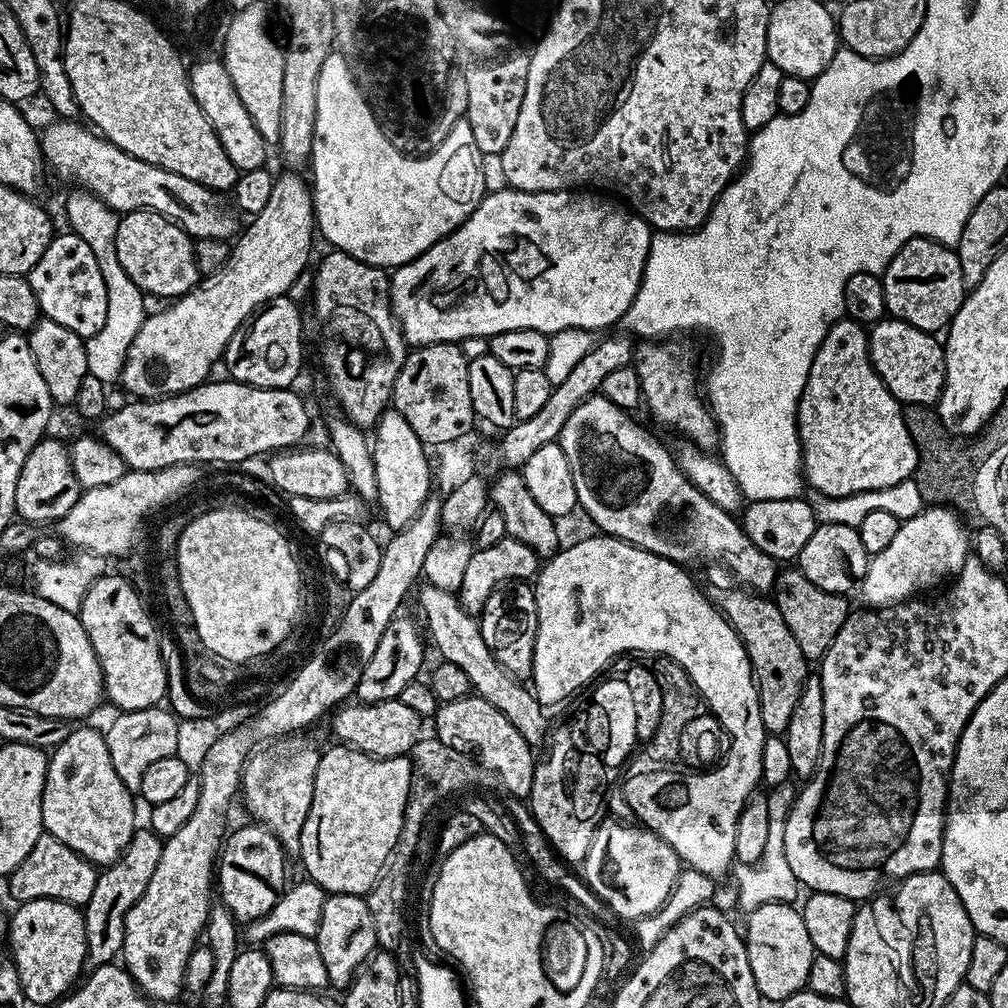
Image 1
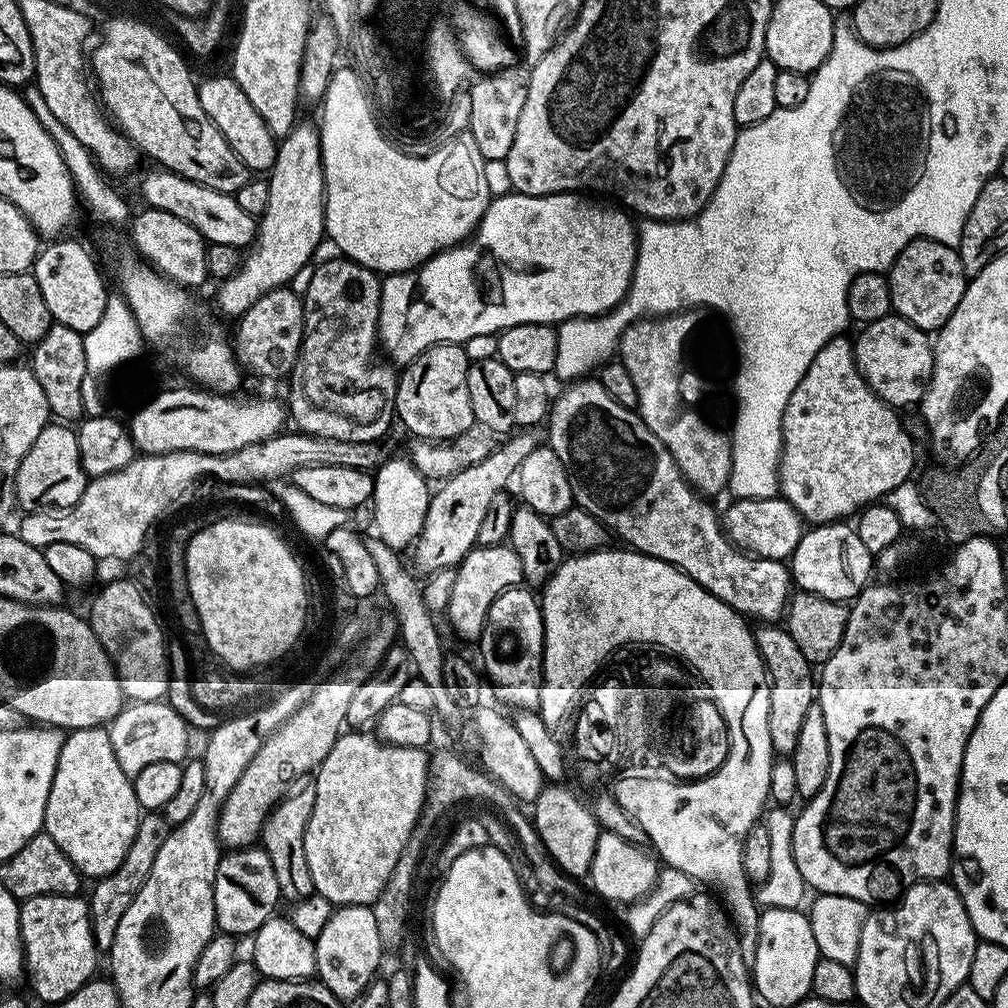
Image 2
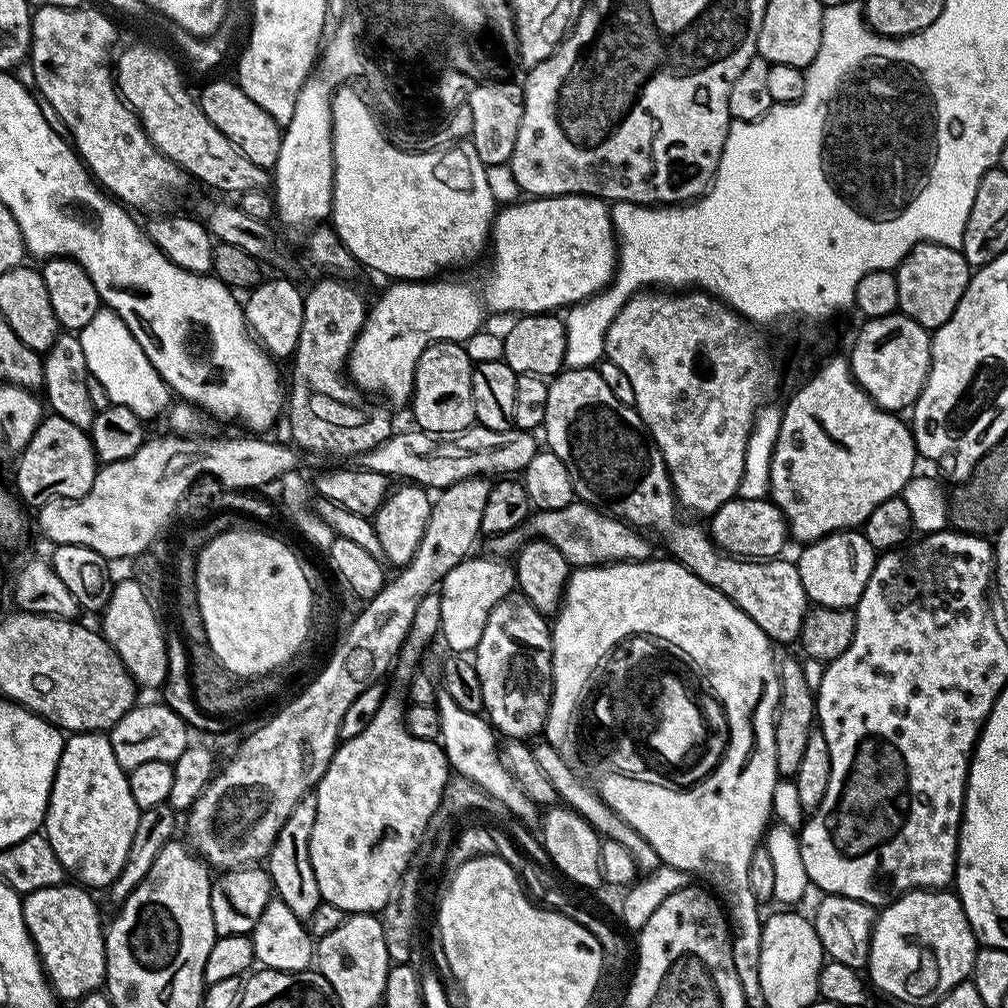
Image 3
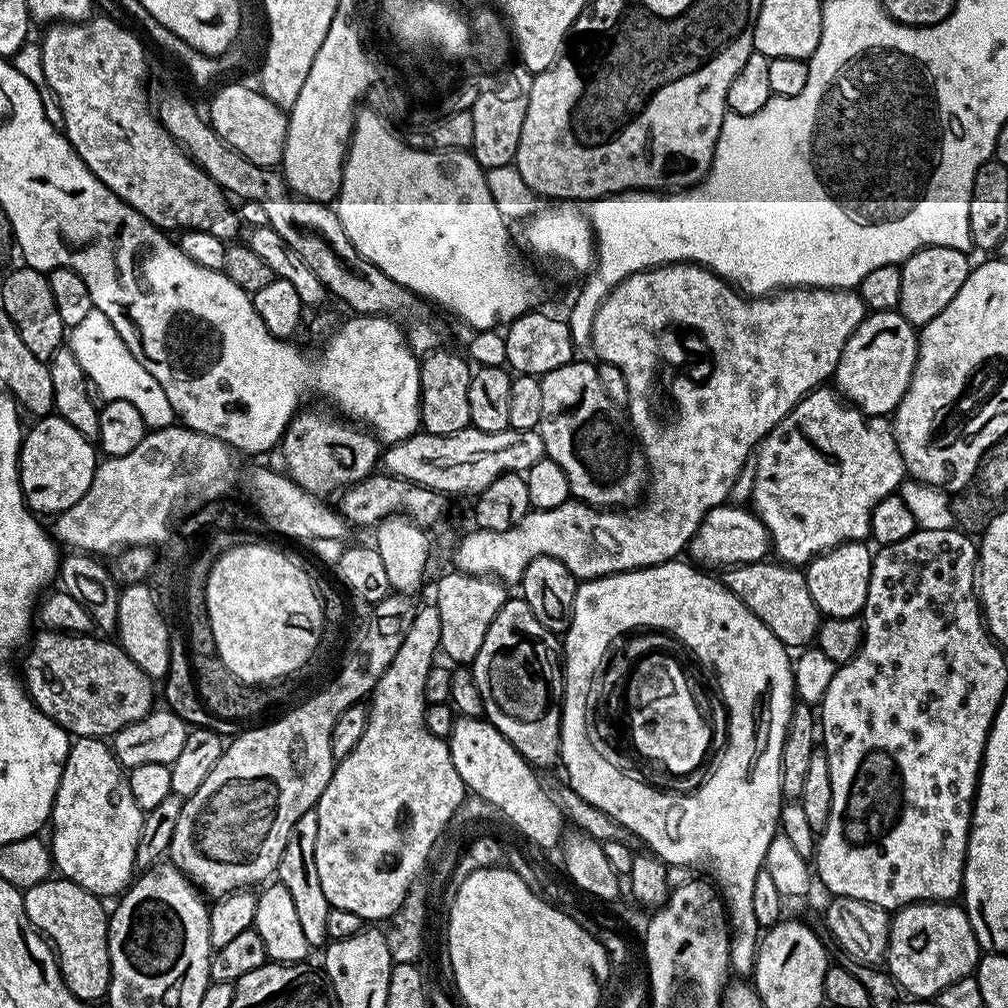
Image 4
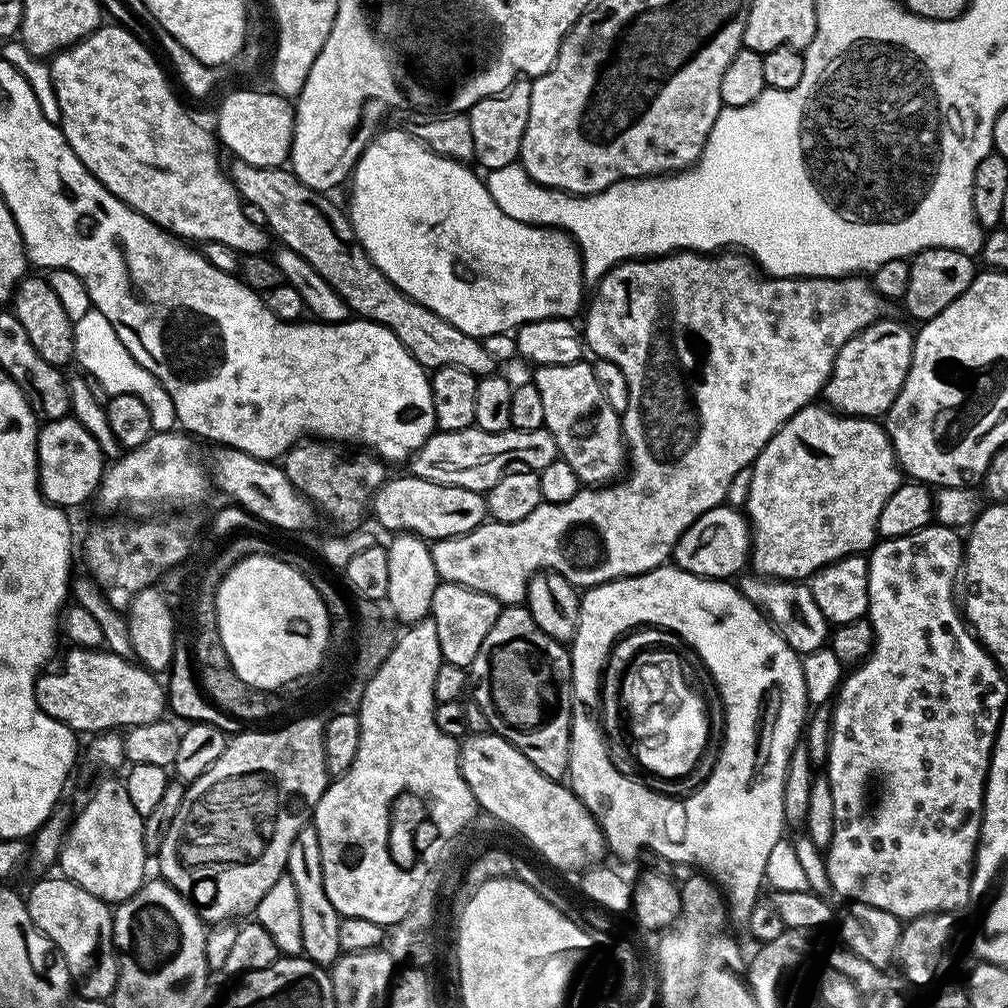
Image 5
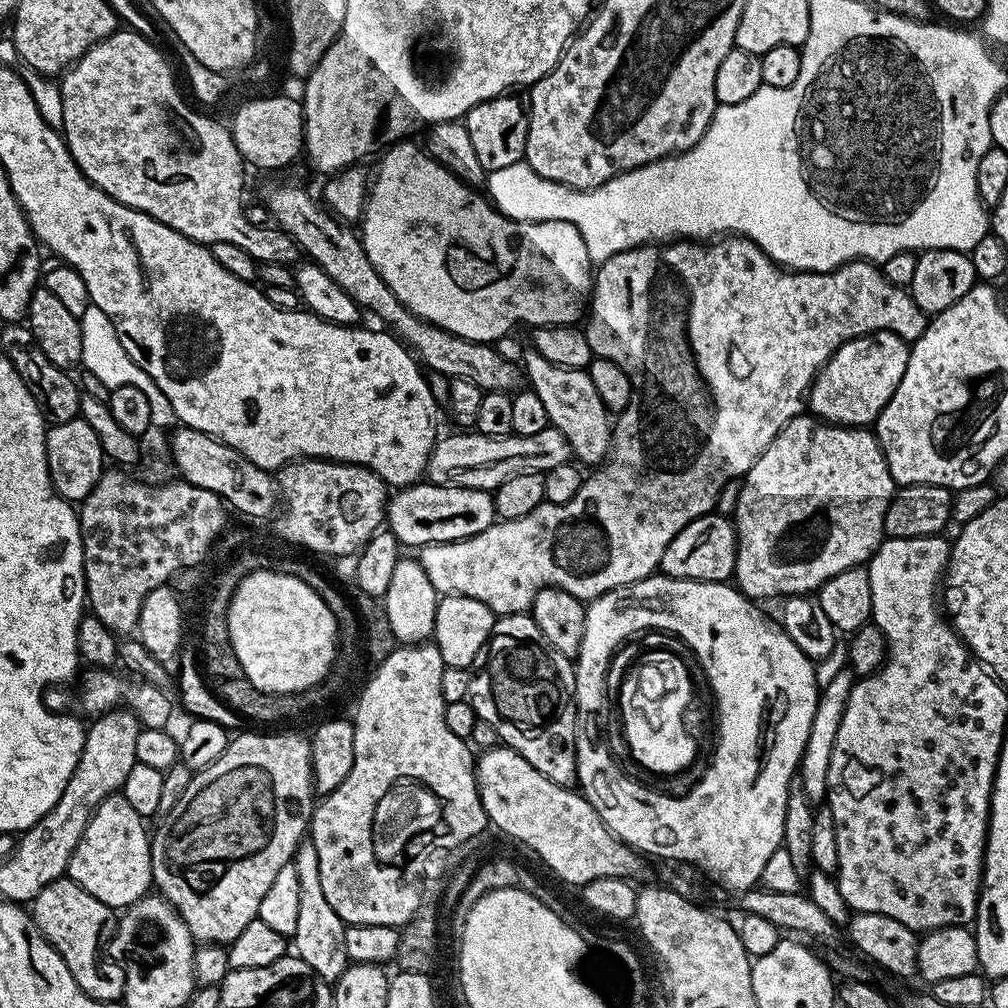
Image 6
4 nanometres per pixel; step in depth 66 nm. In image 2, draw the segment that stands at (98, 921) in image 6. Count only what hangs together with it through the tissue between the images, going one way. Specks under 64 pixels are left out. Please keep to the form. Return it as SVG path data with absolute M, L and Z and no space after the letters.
M83 895L35 896L20 904L20 941L24 943L26 980L32 983L36 996L54 1006L70 994L82 990L97 975L92 923L88 900Z

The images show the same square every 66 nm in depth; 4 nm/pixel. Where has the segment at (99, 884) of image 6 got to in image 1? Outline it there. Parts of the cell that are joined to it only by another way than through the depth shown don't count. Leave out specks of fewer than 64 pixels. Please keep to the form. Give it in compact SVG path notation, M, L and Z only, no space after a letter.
M73 727L69 737L52 748L48 757L42 790L44 832L58 838L58 842L66 842L70 850L91 864L107 866L124 853L138 827L137 801L114 771L105 733L79 727Z

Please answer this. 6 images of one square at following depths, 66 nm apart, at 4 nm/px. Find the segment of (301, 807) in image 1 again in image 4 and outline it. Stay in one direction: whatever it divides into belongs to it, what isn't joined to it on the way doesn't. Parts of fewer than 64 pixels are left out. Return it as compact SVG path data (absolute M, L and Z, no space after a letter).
M315 810L302 814L298 822L294 822L294 830L290 830L290 838L286 838L286 850L282 850L282 858L278 862L275 875L278 883L290 890L290 898L294 898L294 907L302 930L306 934L309 946L323 945L329 939L327 934L327 914L330 909L326 894L322 894L322 882L318 878L318 866L314 862L314 846L318 842L318 814Z

